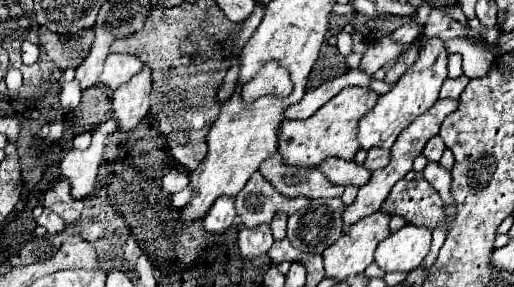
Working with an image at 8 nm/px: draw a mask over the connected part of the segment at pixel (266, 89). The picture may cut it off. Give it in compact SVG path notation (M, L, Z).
M268 62L266 66L262 66L262 70L240 88L240 98L246 104L252 104L260 96L286 96L286 94L292 94L292 80L288 70L278 62Z

